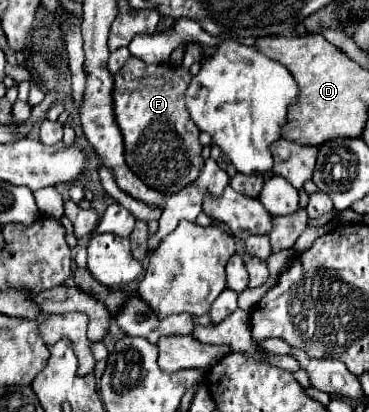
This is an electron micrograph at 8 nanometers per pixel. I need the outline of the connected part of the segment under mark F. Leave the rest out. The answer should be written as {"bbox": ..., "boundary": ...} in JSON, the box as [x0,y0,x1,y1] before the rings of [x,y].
{"bbox":[111,56,205,196],"boundary":[[[131,56],[127,64],[133,64],[133,70],[129,74],[119,72],[113,76],[115,86],[111,94],[115,122],[125,142],[125,162],[149,188],[159,190],[165,196],[177,194],[195,182],[205,164],[199,128],[185,110],[185,90],[189,88],[191,74],[189,70],[167,64],[145,66],[145,62],[135,56]]]}

